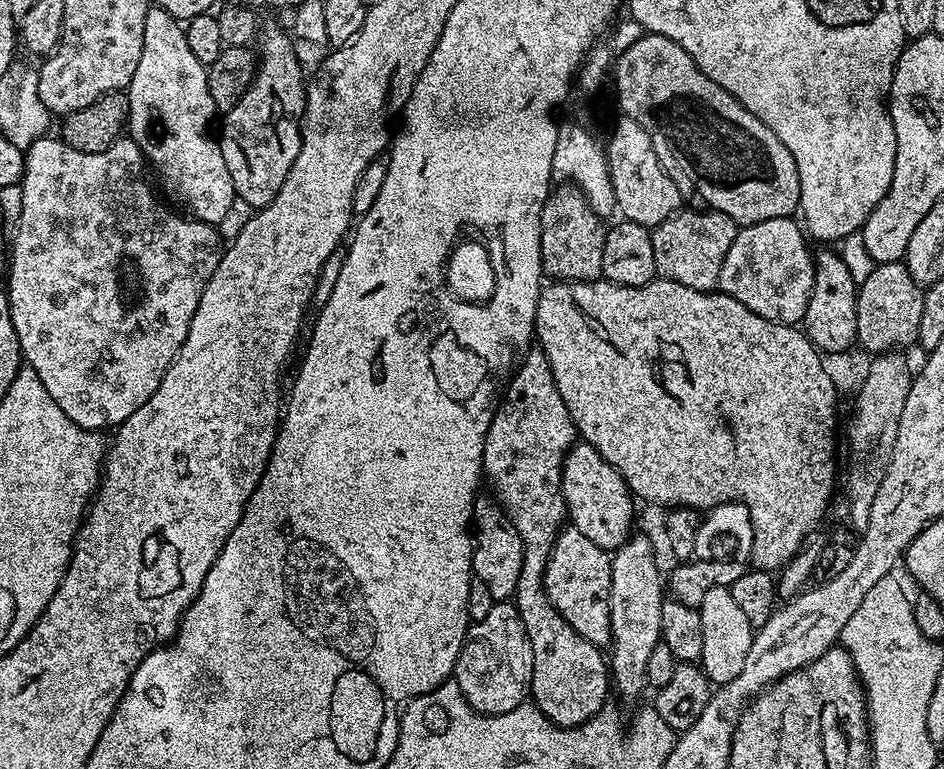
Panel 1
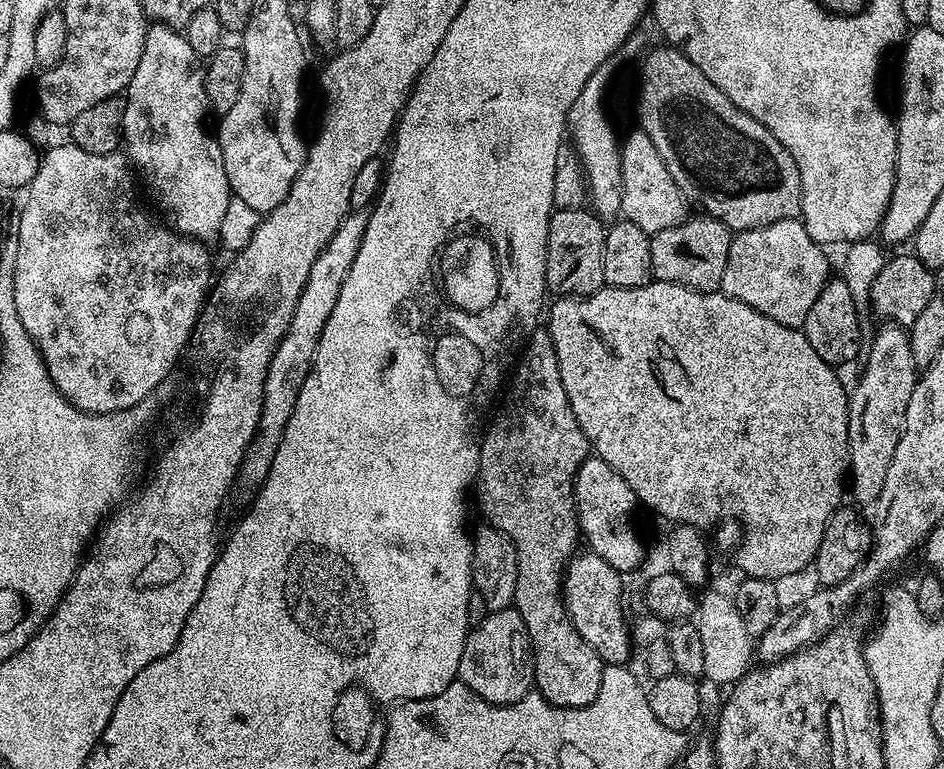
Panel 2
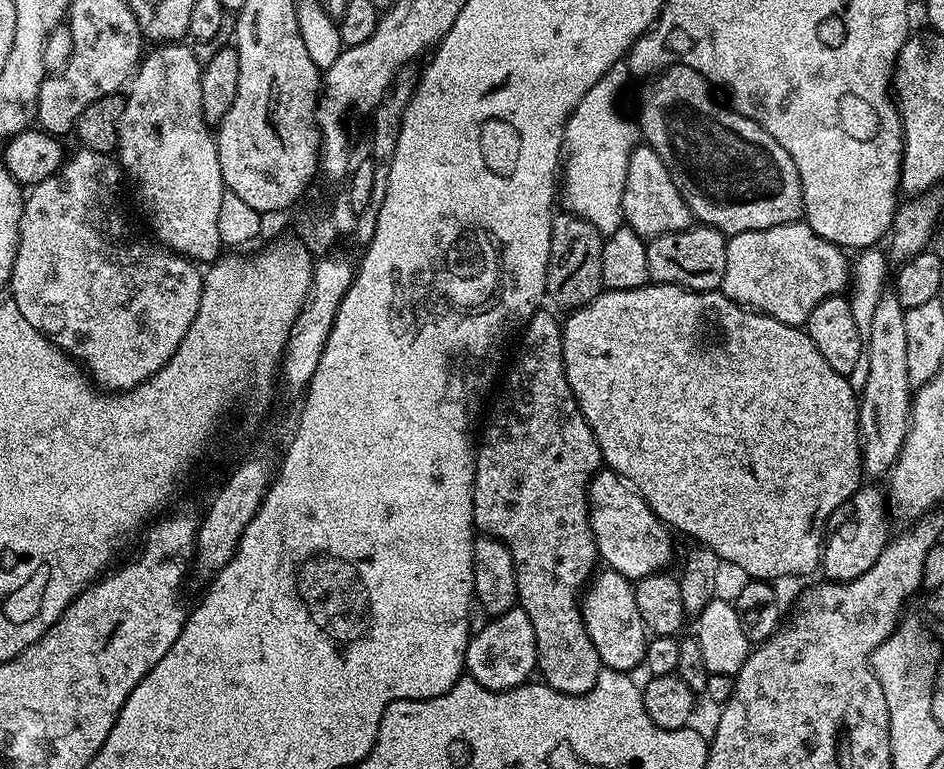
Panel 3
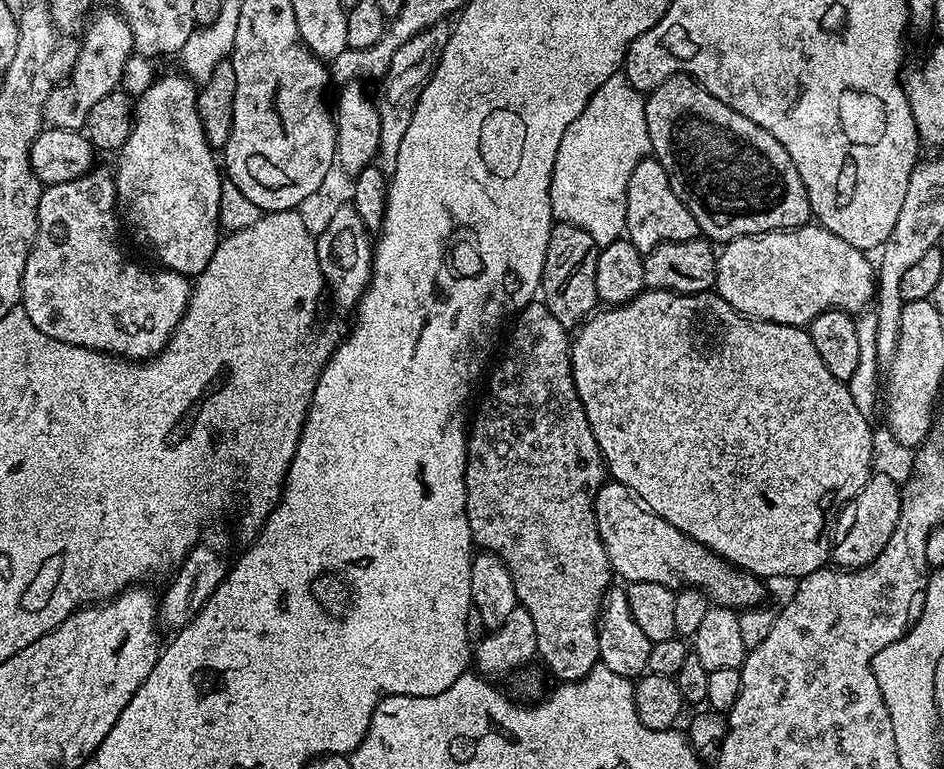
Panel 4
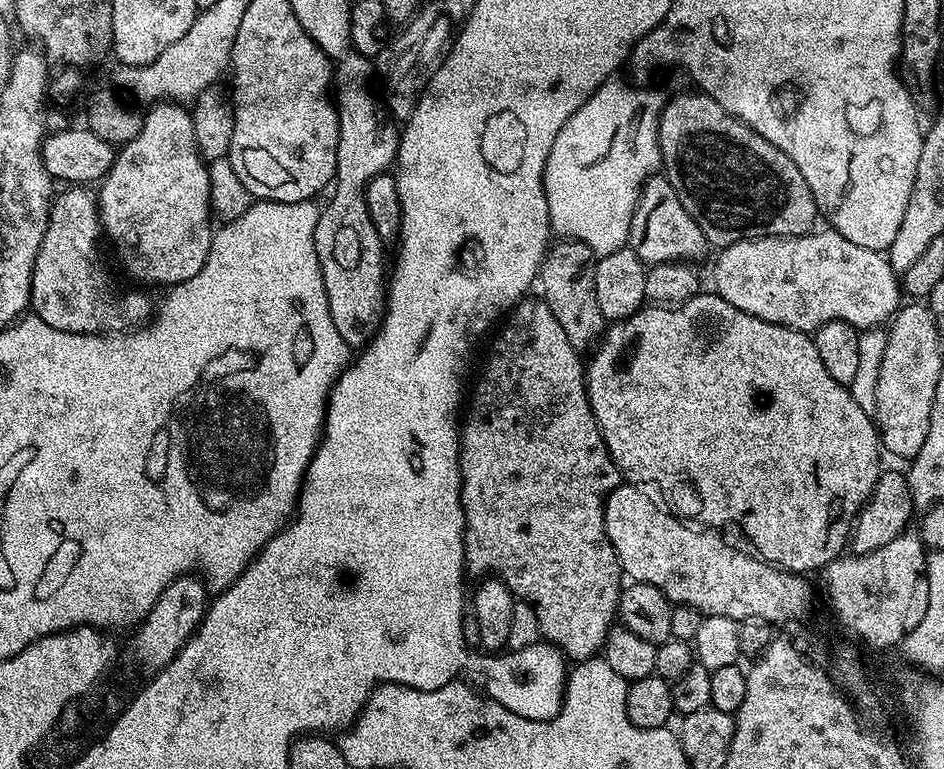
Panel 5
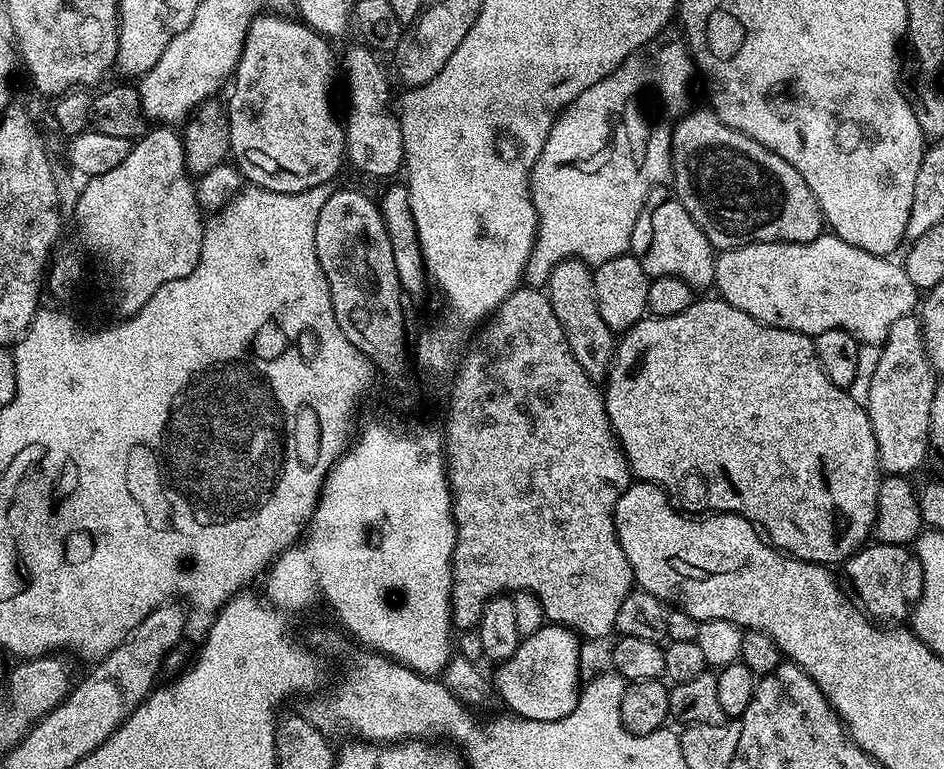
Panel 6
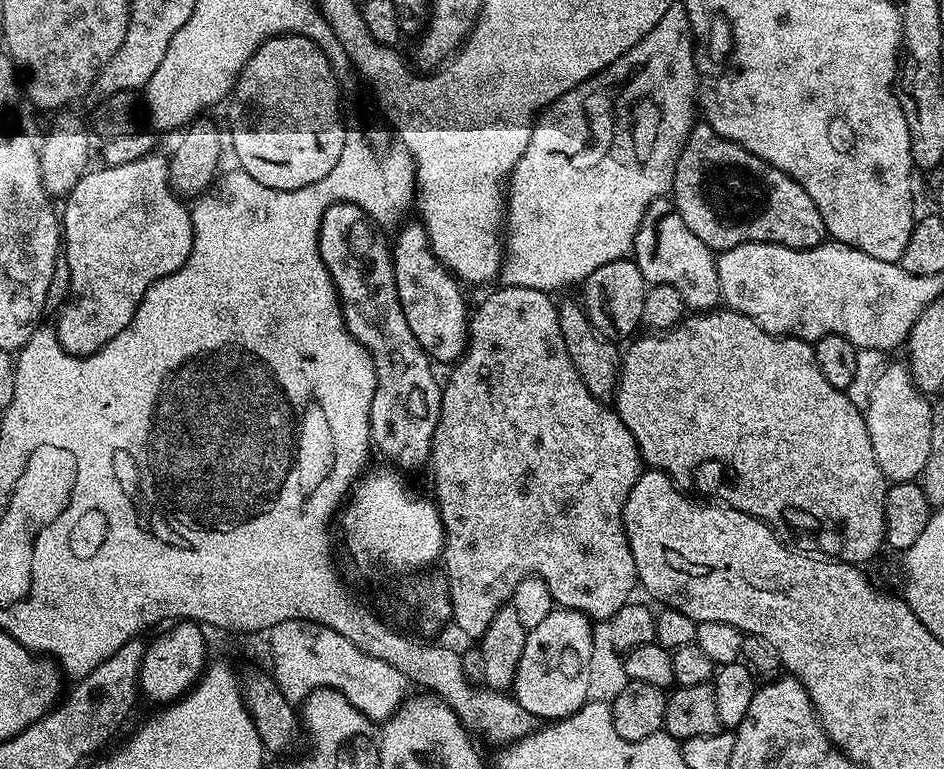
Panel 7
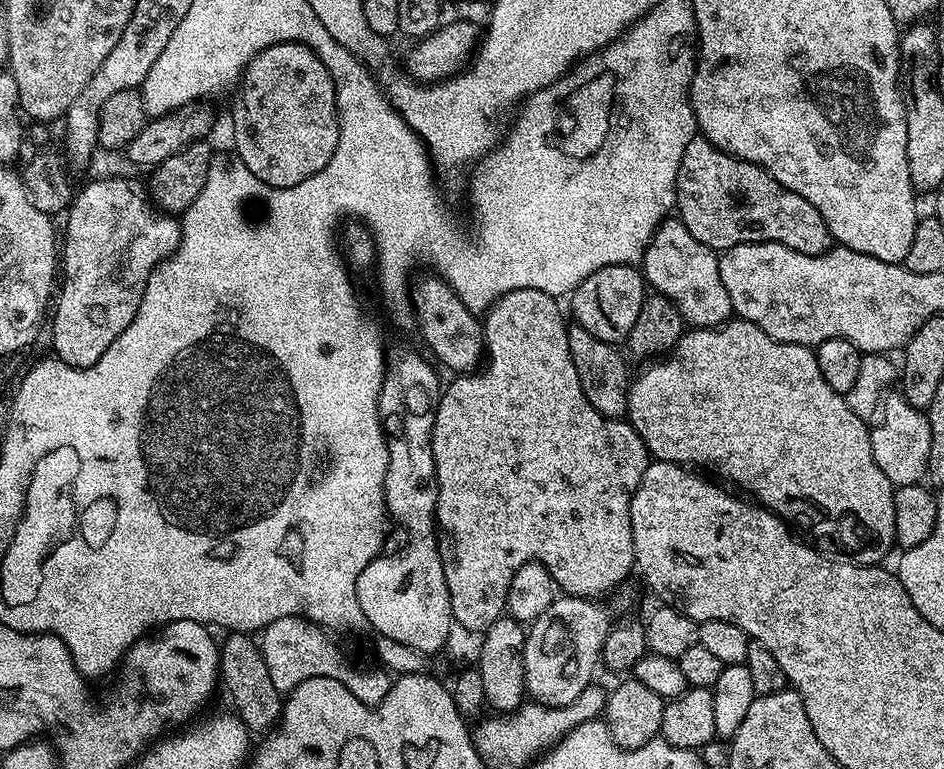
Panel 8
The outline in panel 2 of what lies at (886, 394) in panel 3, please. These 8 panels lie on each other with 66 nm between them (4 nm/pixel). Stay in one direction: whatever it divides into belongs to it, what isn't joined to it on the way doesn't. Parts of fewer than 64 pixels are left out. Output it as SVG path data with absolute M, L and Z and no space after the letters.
M884 322L879 325L872 345L867 345L864 373L851 389L848 397L848 462L850 465L850 496L860 504L875 504L890 461L894 458L894 446L906 422L906 406L910 406L910 394L918 379L918 366L914 362L914 350L910 350L908 332L899 324Z

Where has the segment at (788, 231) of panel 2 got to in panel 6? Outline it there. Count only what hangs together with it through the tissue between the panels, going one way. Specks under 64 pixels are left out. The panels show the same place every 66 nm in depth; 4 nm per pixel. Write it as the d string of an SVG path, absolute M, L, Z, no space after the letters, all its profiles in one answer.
M822 234L810 242L802 242L801 244L744 244L740 248L729 248L717 255L714 288L715 291L720 291L717 293L727 304L750 314L750 318L754 318L759 324L768 324L772 328L781 328L791 332L800 332L804 336L813 338L818 334L826 334L826 330L846 330L861 344L883 345L884 339L890 334L890 326L894 326L894 322L898 318L911 315L917 309L920 300L919 289L916 289L910 278L907 277L903 265L891 264L892 262L891 259L875 256L866 250L858 250L858 246L850 246L850 242L838 238L835 234Z

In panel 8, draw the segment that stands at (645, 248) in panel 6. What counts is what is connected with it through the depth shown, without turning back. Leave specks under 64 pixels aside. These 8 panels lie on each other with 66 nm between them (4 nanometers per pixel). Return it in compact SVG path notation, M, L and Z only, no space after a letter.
M678 218L660 221L642 261L644 279L649 289L670 298L685 325L692 328L715 328L733 315L730 294L722 286L720 256L708 248Z

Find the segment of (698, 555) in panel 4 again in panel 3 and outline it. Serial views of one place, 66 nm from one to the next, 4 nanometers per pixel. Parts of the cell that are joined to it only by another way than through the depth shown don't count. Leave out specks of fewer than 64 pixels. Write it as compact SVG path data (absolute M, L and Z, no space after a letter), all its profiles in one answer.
M601 470L588 483L588 521L599 559L633 582L641 580L643 576L652 576L655 572L664 572L672 560L672 540L668 537L670 532L664 521L653 514L651 506L640 497L640 493L621 480L617 472Z

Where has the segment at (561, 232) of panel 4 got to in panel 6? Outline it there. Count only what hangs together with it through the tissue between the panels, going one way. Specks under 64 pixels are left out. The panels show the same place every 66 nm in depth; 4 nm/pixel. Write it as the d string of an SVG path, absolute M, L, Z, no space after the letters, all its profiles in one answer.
M575 258L566 260L558 265L552 271L551 276L548 277L546 295L550 306L554 306L554 318L558 318L559 324L562 325L562 334L566 334L566 342L570 342L570 354L574 354L578 366L582 366L582 370L586 370L586 374L592 380L600 382L607 377L608 368L612 365L618 336L617 333L610 330L610 326L606 326L606 322L602 322L602 314L598 314L598 302L596 301L596 291L592 281L593 275L593 269L584 261Z

